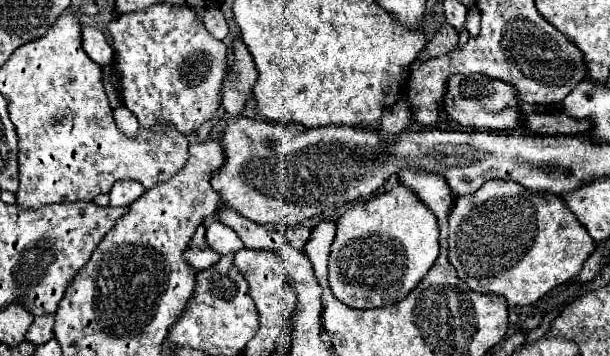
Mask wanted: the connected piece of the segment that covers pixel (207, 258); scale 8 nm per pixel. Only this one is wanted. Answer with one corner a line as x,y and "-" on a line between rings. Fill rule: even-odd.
200,225
200,227
196,229
192,241
190,241
190,249
188,249
188,253
186,253
186,261
188,261
190,265
194,265
196,269
208,269
210,265
218,263
218,259
220,259
220,255
214,253
214,251
208,247
208,243
206,243
206,239
204,239
204,225

